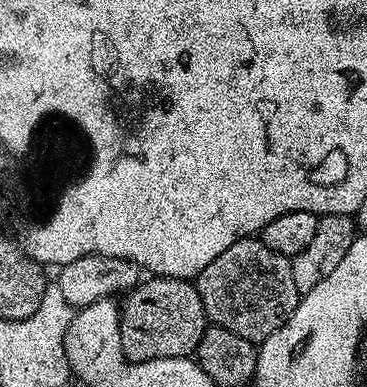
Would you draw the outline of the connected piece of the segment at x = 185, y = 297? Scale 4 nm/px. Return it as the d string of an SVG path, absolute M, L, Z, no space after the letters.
M151 276L143 280L121 298L118 318L122 356L131 363L152 359L193 358L208 328L198 289L193 280L185 277Z

